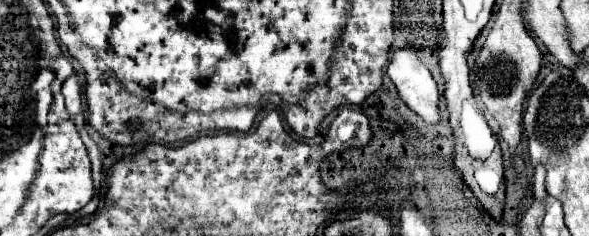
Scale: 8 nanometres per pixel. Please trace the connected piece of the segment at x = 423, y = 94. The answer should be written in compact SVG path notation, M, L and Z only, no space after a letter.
M405 48L393 50L387 74L397 86L399 98L415 114L419 114L429 124L439 122L439 88L417 54Z

